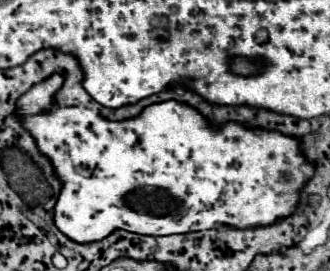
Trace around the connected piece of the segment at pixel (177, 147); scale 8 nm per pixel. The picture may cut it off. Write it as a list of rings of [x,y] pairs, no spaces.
[[[52,75],[50,79],[38,83],[38,87],[32,87],[22,99],[18,101],[18,115],[22,115],[22,123],[26,123],[26,129],[30,135],[34,135],[38,149],[52,159],[52,165],[56,167],[56,175],[62,181],[62,193],[58,197],[58,203],[54,207],[54,219],[56,227],[76,243],[90,243],[100,241],[106,235],[110,235],[114,229],[126,229],[140,235],[172,235],[172,233],[188,233],[188,231],[204,231],[212,229],[218,223],[234,223],[234,227],[258,227],[258,223],[274,223],[278,215],[292,215],[294,203],[298,203],[298,191],[306,185],[308,177],[300,171],[300,165],[306,163],[302,149],[298,147],[298,139],[290,139],[288,135],[262,135],[262,131],[246,131],[246,127],[238,127],[238,123],[226,123],[226,127],[218,127],[218,131],[210,131],[206,127],[206,119],[198,115],[192,107],[182,107],[182,103],[164,101],[150,105],[138,115],[138,119],[126,119],[126,121],[106,121],[98,113],[84,109],[84,107],[50,107],[50,99],[54,99],[54,91],[62,87],[62,75]]]

